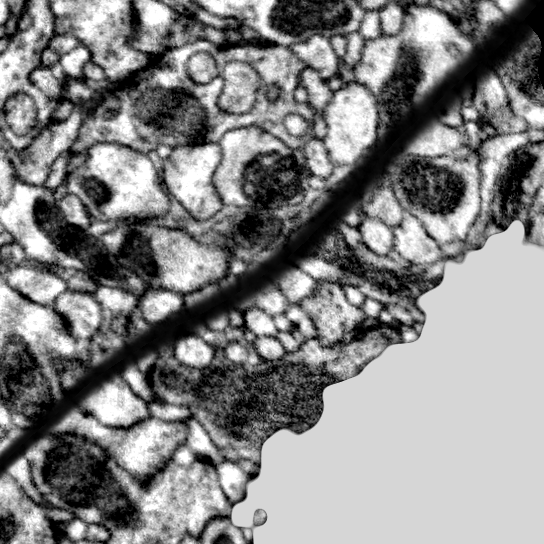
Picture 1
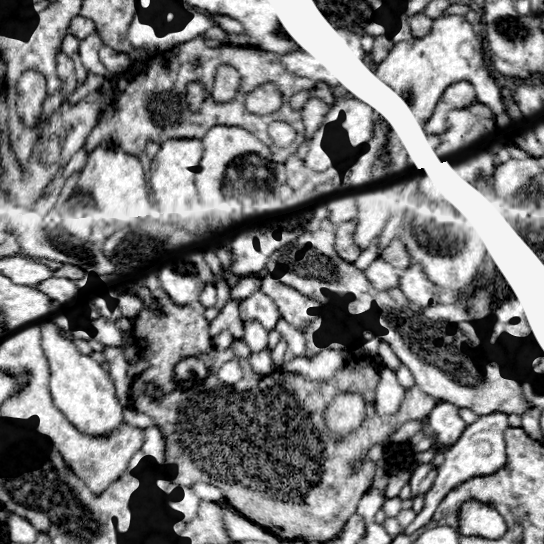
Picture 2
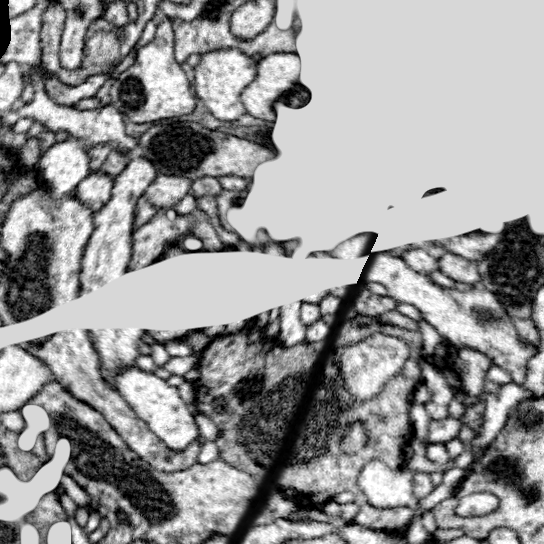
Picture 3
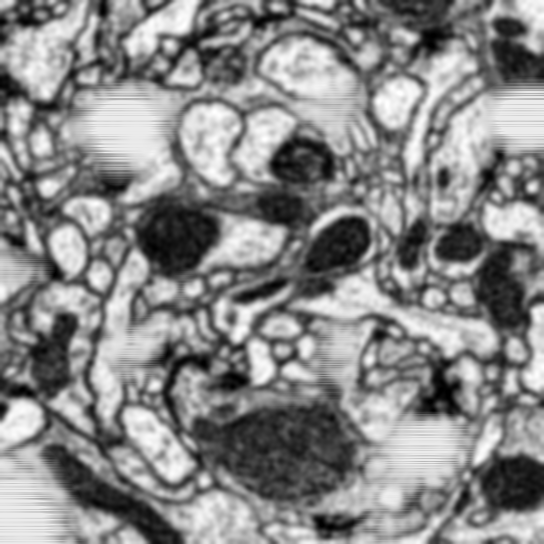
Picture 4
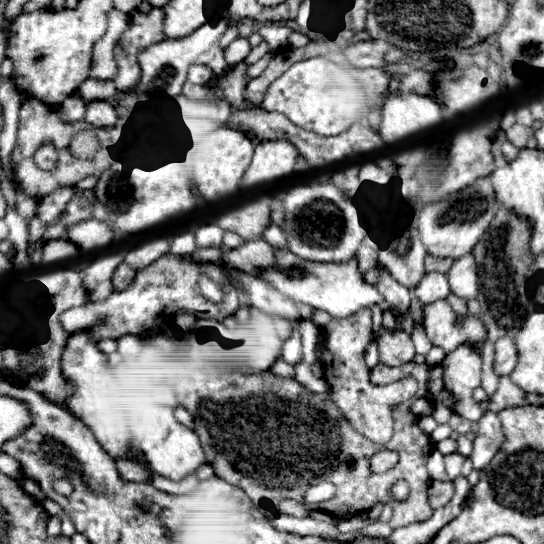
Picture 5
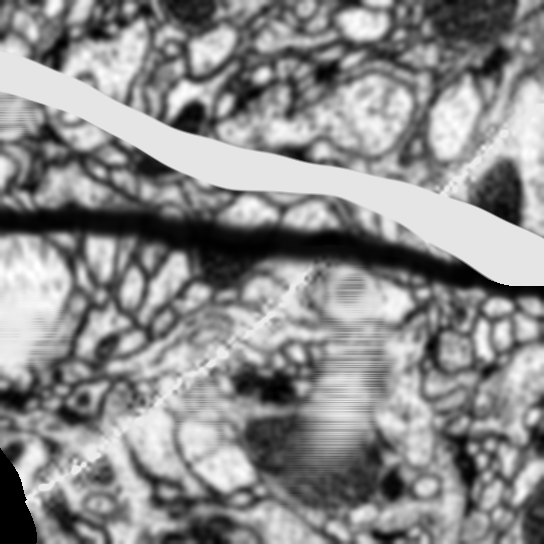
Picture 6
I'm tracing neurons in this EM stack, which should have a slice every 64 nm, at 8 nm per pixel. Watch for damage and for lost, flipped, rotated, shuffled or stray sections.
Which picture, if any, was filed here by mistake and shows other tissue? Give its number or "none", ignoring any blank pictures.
none

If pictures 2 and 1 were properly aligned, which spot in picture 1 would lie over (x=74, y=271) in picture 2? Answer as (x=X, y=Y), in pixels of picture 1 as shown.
(x=88, y=276)

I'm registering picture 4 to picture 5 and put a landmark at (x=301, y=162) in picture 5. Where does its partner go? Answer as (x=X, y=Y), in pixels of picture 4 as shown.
(x=304, y=132)

